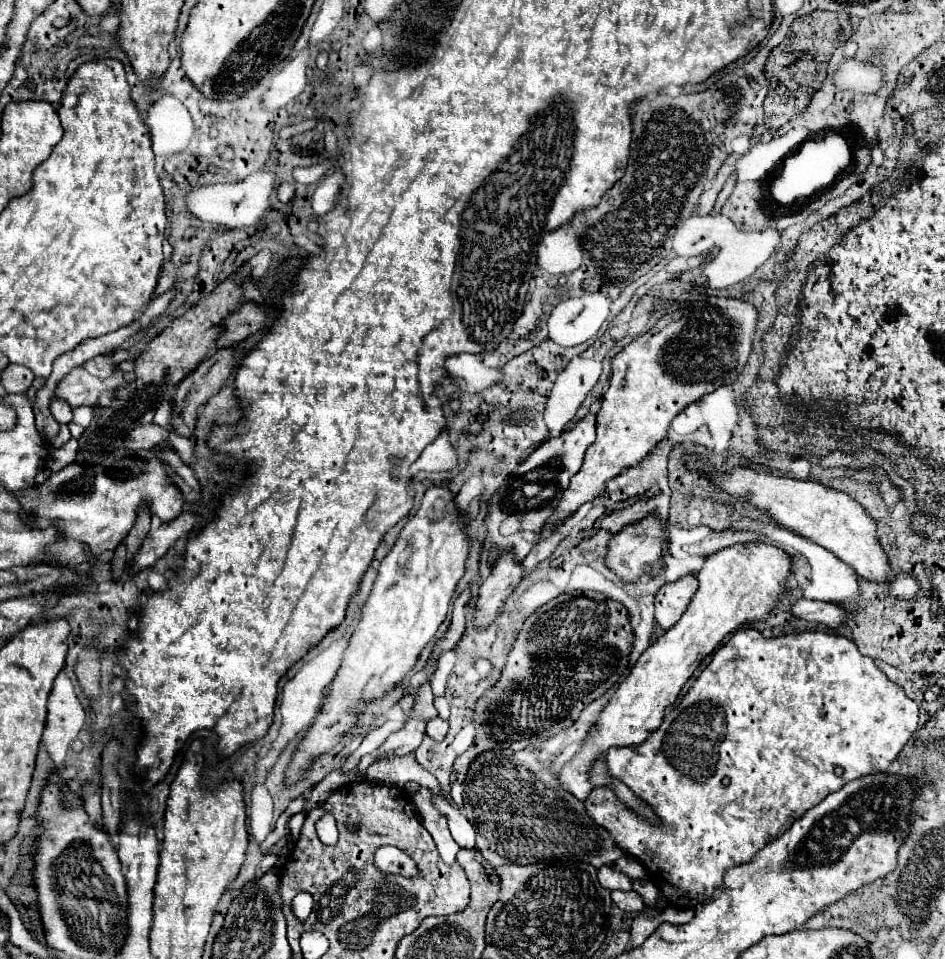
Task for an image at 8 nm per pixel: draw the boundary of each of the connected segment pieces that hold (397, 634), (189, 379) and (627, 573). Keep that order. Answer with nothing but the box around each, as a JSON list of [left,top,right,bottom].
[[285,487,471,785],[171,349,233,437],[607,515,665,581]]

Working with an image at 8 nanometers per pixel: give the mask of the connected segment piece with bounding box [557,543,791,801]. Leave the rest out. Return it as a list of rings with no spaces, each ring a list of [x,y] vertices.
[[[745,543],[727,547],[707,557],[699,577],[699,589],[689,603],[683,617],[667,629],[635,663],[633,671],[621,681],[611,701],[601,709],[593,727],[589,729],[581,749],[563,765],[557,781],[579,801],[591,793],[591,771],[599,759],[605,759],[611,747],[641,745],[655,729],[661,727],[665,707],[671,707],[681,693],[681,687],[691,679],[693,671],[715,653],[723,639],[741,629],[745,623],[763,619],[777,603],[779,593],[785,591],[783,581],[791,573],[791,557],[765,543]]]

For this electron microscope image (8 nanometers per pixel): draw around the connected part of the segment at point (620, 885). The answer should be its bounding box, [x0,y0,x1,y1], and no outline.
[599,863,631,891]

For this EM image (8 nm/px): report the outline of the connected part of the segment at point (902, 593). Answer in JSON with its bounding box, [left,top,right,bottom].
[889,573,919,599]

